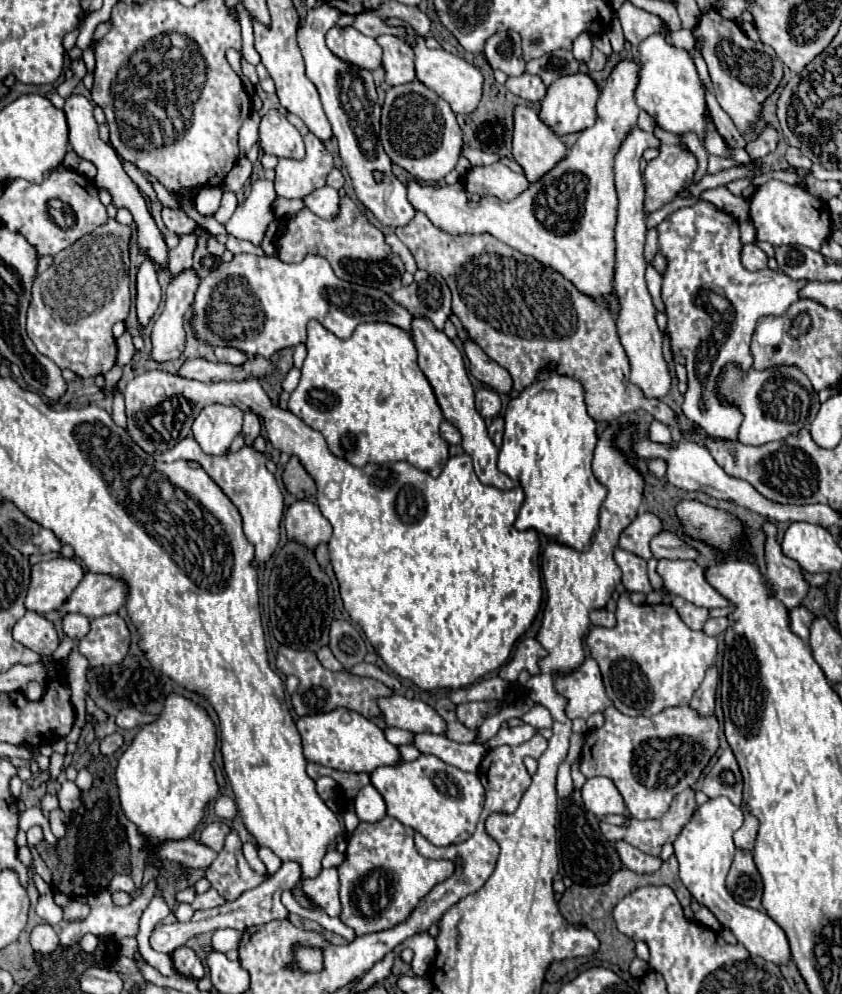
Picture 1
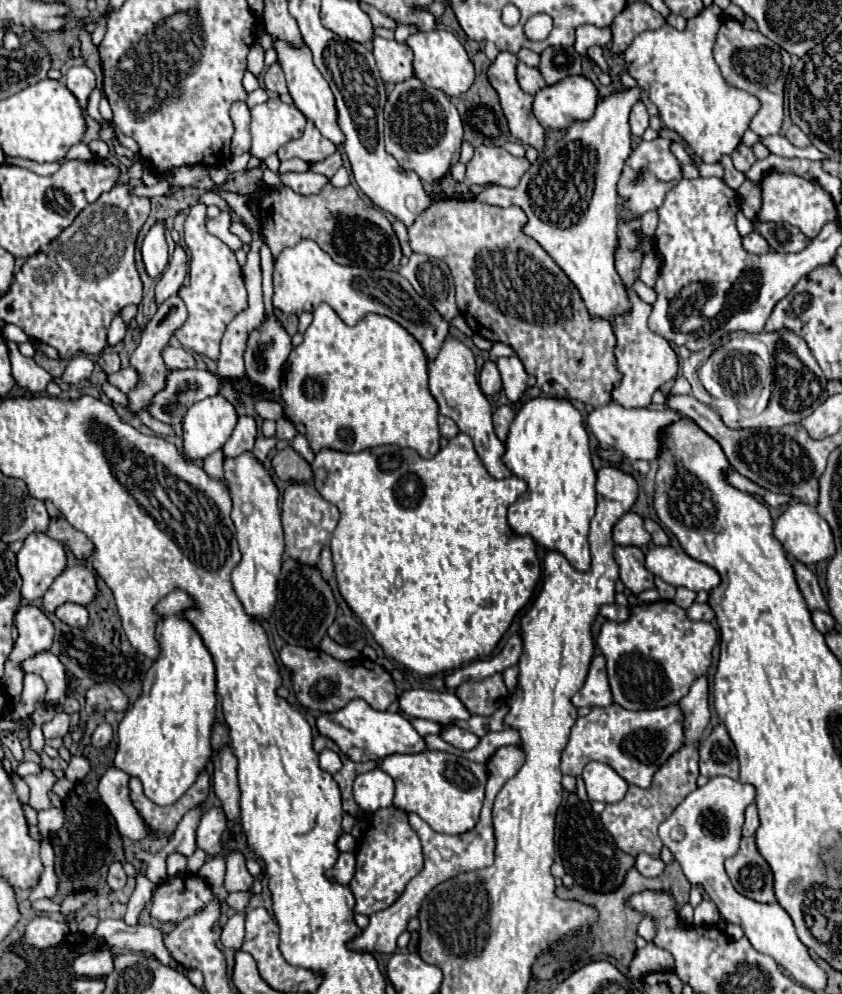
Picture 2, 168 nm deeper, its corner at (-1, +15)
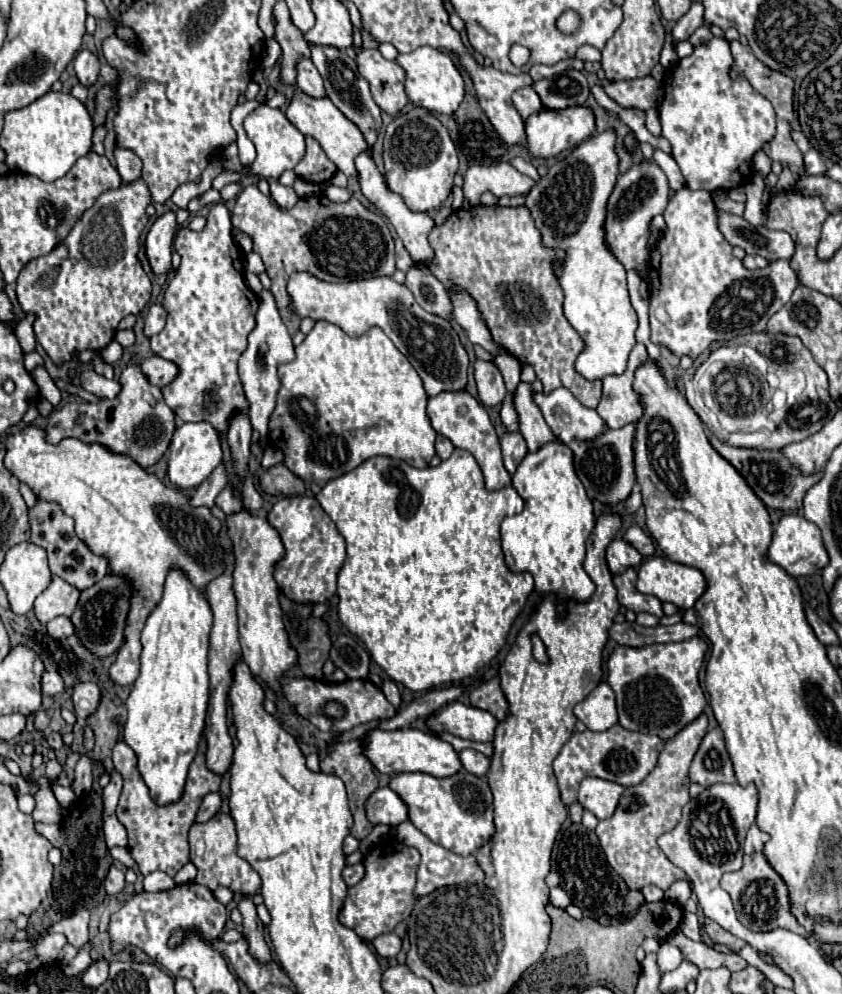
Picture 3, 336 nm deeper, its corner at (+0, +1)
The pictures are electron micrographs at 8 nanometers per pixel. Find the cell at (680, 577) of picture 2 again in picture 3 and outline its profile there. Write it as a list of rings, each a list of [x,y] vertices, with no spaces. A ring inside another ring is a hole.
[[[663,556],[643,560],[639,568],[637,590],[657,596],[661,602],[673,602],[679,610],[689,610],[705,592],[707,584],[697,568],[671,562]]]

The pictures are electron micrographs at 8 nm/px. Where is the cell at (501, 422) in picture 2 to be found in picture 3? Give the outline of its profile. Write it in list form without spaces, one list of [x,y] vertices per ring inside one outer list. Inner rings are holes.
[[[519,432],[513,434],[505,434],[501,438],[501,452],[503,452],[503,462],[507,472],[513,476],[517,466],[521,464],[521,460],[527,454],[527,446],[525,446],[525,438]]]

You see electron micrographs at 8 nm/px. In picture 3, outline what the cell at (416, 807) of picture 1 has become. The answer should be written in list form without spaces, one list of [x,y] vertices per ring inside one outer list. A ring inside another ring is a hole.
[[[423,772],[399,774],[389,784],[409,806],[409,820],[431,842],[441,844],[459,856],[469,856],[495,834],[493,824],[493,794],[485,778],[469,772],[459,772],[449,778],[435,778]]]

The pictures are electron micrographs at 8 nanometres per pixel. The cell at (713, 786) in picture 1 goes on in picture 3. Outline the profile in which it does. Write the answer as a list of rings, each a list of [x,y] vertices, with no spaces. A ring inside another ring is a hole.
[[[713,728],[705,734],[693,762],[689,768],[691,782],[701,786],[711,786],[717,782],[735,782],[735,772],[723,742],[723,734],[719,728]]]

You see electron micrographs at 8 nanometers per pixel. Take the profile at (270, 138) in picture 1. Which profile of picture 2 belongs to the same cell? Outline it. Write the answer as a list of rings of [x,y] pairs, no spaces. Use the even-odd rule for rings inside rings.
[[[270,96],[252,110],[252,156],[264,160],[276,154],[280,146],[302,136],[306,118],[296,106],[284,104],[278,96]]]

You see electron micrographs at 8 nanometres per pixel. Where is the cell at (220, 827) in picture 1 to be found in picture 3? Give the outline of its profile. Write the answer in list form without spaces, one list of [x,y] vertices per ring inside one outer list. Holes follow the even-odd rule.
[[[219,812],[209,822],[197,822],[189,830],[189,846],[191,846],[191,862],[197,868],[197,884],[203,884],[211,890],[225,886],[233,894],[241,894],[245,898],[251,898],[261,888],[259,874],[237,856],[237,834],[235,834],[235,822],[229,814]]]

